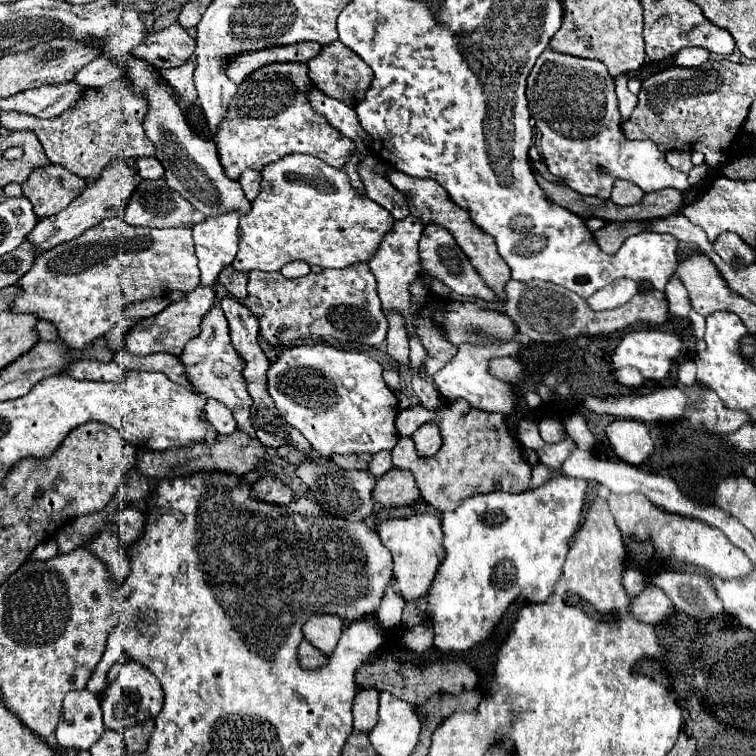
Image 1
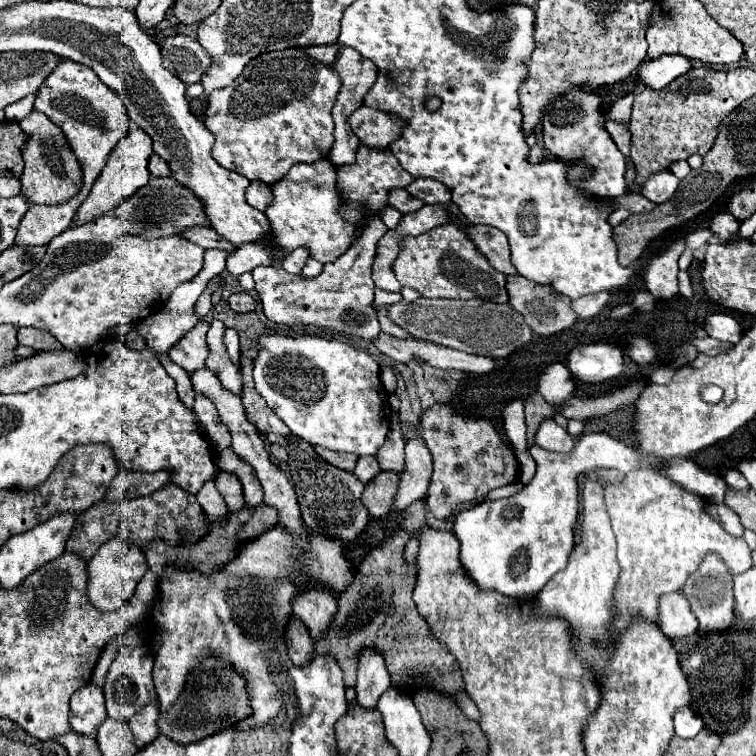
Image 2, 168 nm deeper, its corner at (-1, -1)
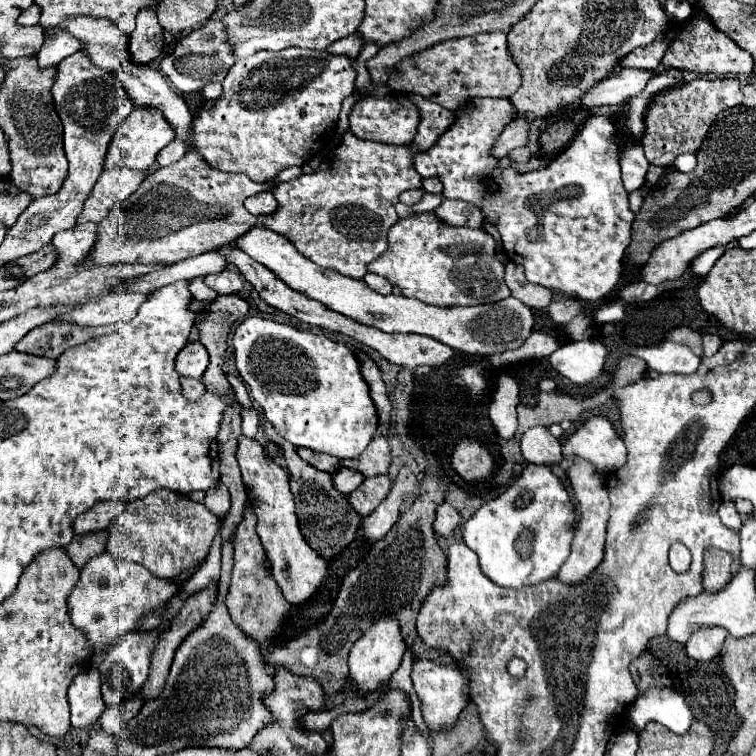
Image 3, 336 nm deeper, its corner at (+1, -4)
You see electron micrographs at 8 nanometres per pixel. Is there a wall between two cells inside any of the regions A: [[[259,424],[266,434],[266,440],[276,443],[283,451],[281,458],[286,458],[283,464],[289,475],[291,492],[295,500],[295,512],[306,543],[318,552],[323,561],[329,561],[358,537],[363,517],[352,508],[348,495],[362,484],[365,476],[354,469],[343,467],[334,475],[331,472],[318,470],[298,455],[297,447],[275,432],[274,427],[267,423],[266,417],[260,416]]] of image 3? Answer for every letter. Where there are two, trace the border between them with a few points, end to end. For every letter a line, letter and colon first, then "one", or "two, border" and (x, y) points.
A: two, border (333, 475), (333, 485), (341, 493), (347, 495)

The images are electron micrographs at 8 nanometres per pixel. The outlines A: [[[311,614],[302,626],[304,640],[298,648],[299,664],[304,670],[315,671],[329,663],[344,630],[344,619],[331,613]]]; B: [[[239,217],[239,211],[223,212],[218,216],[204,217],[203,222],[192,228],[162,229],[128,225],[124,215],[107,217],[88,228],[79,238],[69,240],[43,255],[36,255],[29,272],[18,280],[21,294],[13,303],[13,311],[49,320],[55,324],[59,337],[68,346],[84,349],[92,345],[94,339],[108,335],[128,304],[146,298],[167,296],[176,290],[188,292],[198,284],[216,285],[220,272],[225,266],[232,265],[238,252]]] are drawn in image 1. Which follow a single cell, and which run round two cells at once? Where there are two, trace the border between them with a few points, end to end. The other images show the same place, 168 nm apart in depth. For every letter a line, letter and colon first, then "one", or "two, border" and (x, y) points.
A: two, border (304, 639), (307, 639), (328, 657)
B: two, border (192, 228), (191, 235), (199, 267), (200, 283)

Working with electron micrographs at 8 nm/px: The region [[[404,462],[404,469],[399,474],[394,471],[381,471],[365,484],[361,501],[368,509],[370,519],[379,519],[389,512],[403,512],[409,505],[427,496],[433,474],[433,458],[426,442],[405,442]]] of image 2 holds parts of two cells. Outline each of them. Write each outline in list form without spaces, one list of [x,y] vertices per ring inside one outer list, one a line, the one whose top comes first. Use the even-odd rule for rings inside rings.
[[[405,442],[404,469],[399,473],[400,484],[393,498],[391,512],[403,512],[415,501],[427,496],[433,474],[433,458],[426,442]]]
[[[381,471],[362,490],[364,503],[370,519],[379,519],[391,512],[393,498],[400,484],[400,475],[394,471]]]

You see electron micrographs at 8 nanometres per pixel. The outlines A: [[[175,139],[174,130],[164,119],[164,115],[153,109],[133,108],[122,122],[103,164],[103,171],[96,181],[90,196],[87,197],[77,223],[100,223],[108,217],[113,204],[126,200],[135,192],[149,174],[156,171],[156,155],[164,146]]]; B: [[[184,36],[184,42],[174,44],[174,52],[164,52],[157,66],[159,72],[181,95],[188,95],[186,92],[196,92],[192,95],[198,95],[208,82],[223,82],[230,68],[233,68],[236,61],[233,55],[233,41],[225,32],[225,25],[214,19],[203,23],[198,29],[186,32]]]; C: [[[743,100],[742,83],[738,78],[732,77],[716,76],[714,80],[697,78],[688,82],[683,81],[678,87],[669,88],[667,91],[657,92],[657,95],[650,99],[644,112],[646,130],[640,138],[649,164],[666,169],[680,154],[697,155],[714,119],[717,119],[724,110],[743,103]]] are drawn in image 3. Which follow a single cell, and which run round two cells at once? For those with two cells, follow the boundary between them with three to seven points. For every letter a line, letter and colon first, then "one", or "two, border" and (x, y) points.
A: two, border (154, 163), (145, 171), (130, 169), (123, 165), (103, 170)
B: one
C: one

